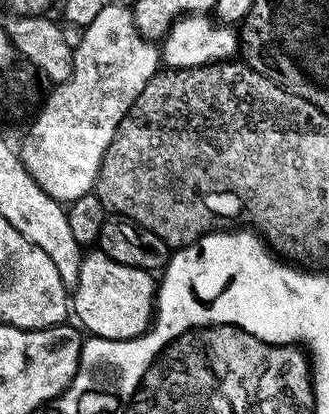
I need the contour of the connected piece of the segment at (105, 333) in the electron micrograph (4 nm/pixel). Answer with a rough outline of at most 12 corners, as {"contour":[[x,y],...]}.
{"contour":[[104,252],[82,256],[72,315],[91,336],[152,326],[156,279]]}

